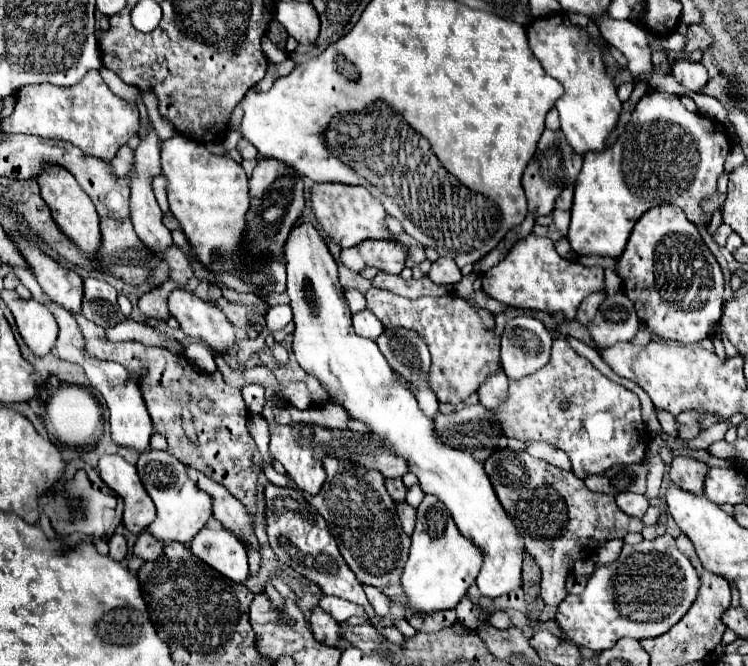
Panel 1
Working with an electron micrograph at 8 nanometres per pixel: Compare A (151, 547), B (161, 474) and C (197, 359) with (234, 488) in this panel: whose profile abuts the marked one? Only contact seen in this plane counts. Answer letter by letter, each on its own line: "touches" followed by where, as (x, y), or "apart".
A: apart
B: touches (177, 458)
C: touches (196, 367)

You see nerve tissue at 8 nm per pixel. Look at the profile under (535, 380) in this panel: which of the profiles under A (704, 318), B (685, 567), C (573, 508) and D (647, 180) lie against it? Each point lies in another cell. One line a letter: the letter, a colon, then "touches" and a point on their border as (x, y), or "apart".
A: apart
B: apart
C: touches (576, 475)
D: apart

